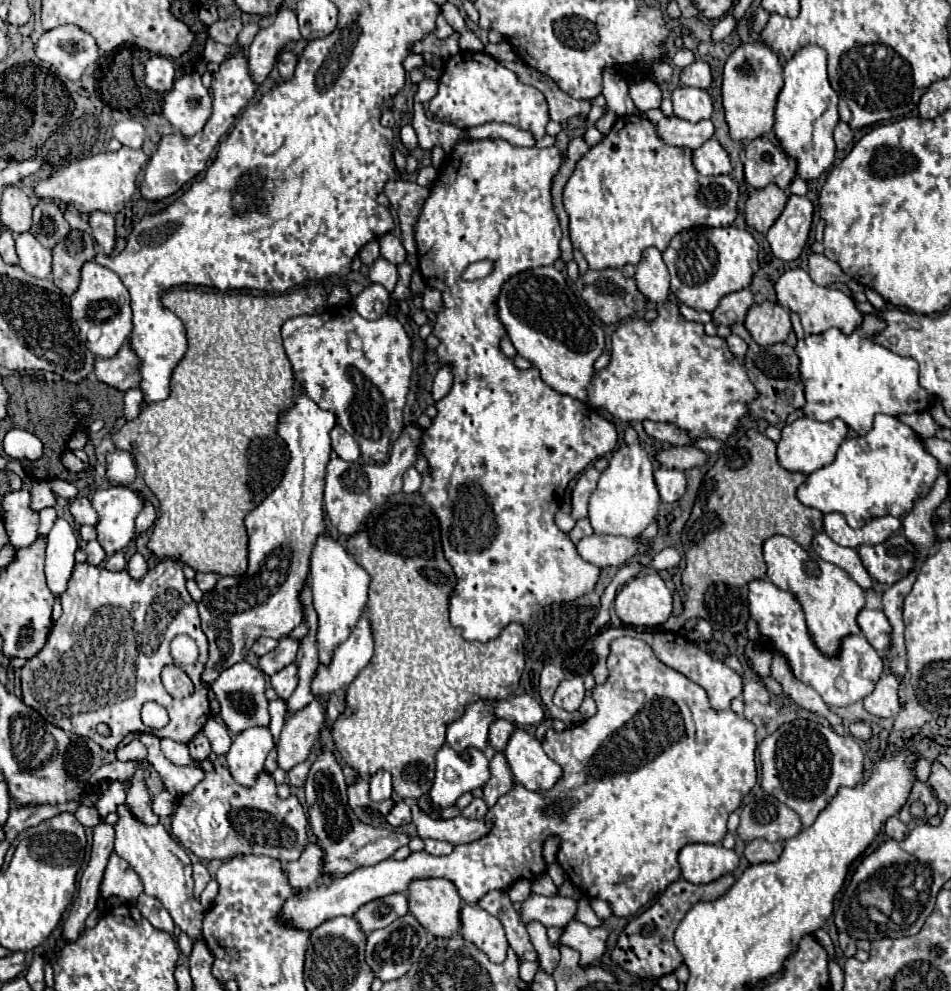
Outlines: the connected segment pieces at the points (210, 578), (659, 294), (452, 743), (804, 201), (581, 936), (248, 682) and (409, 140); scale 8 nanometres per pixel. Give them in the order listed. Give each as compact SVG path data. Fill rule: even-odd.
M198 573L196 575L196 585L202 589L202 591L210 591L218 581L218 575L214 573Z
M648 247L642 253L640 263L636 265L636 285L642 295L652 303L664 303L670 291L668 267L662 259L662 253L656 247Z
M476 701L468 705L464 715L448 725L446 745L464 759L468 759L468 749L484 751L488 745L488 727L492 721L492 715L488 715L488 701Z
M790 195L782 215L766 233L774 257L782 261L794 261L800 257L810 233L812 213L814 207L808 197Z
M570 921L558 939L560 945L572 947L580 953L580 965L596 963L606 951L608 931L602 927L586 927L580 921Z
M240 661L224 669L212 683L212 691L220 703L220 717L234 735L238 735L248 727L268 727L270 713L268 713L268 699L264 695L266 691L264 673L252 667L248 661Z
M404 125L402 131L400 131L400 137L402 137L402 143L404 143L404 147L406 147L408 151L416 149L416 133L414 133L412 125Z

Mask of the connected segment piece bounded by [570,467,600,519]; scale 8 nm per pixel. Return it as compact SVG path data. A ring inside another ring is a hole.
M588 467L576 481L572 489L572 519L584 519L588 513L588 499L592 491L596 489L596 483L600 479L600 471L594 467Z

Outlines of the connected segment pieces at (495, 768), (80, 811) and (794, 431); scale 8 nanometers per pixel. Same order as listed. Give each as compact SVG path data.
M496 753L496 757L490 761L490 779L484 783L484 803L488 807L492 807L492 803L496 803L496 799L504 793L508 793L512 789L512 771L510 767L506 767L508 763L504 761L502 753Z
M80 805L76 811L74 811L74 817L84 825L84 827L94 827L100 819L98 811L94 807L86 807L86 805Z
M800 417L782 429L782 439L778 443L778 463L788 471L800 471L804 475L810 475L812 471L818 471L820 467L832 463L846 435L848 435L848 425L842 419L820 423L808 417Z

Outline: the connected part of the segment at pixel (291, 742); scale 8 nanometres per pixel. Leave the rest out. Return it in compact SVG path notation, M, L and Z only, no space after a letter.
M314 699L300 711L296 711L284 725L278 741L278 767L290 771L294 765L308 759L322 725L326 723L324 703Z

